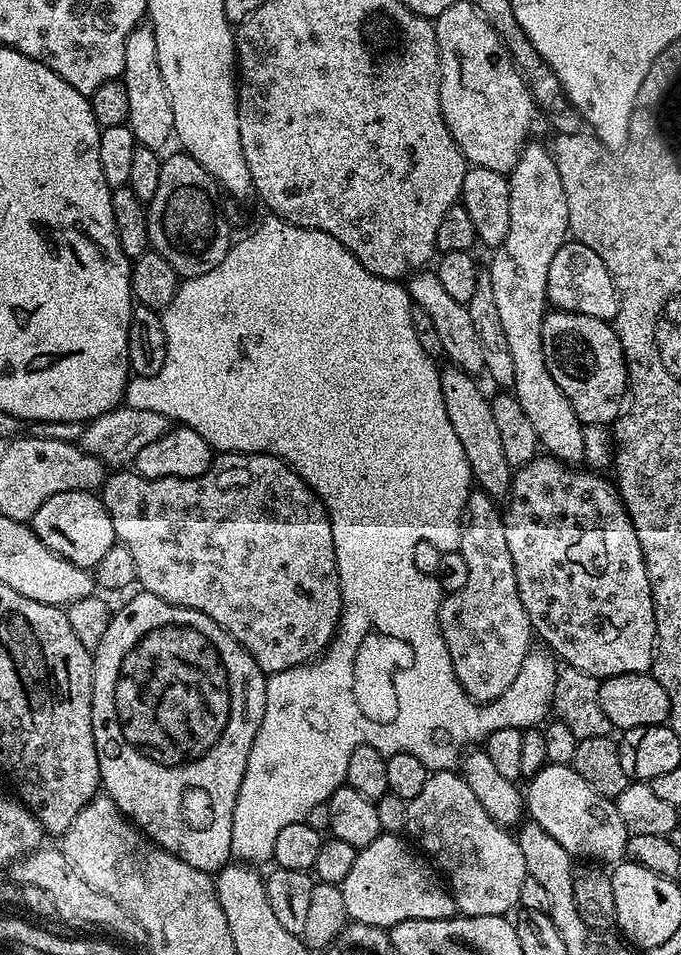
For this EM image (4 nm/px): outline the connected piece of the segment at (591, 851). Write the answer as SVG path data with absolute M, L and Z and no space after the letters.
M547 763L527 784L526 812L531 823L542 826L542 830L546 830L550 838L555 838L562 845L562 850L569 852L577 861L599 862L604 866L615 866L625 859L624 851L630 833L618 814L615 799L598 794L598 790L594 790L594 786L590 786L590 782L582 778L582 774L578 774L567 764Z

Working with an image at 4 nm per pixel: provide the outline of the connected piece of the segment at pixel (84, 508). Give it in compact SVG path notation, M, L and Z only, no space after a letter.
M67 492L66 494L54 494L54 498L46 498L46 502L42 502L42 506L38 506L38 510L32 515L30 527L32 533L47 548L54 550L54 554L66 558L66 562L70 562L74 566L89 570L95 569L96 564L102 562L106 550L110 550L110 546L117 543L114 522L106 510L104 501L96 492Z

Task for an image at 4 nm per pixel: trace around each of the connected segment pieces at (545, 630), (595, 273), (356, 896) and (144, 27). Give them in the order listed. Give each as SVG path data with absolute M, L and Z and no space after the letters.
M547 454L537 455L529 464L521 464L513 471L512 485L508 490L506 503L502 508L502 519L506 530L506 546L510 546L510 558L514 562L514 578L518 586L518 598L522 598L522 606L526 606L526 614L532 623L532 631L537 637L545 640L547 651L559 658L570 668L577 668L597 680L608 680L618 674L634 674L648 672L652 667L656 651L656 611L654 610L654 593L650 586L650 578L646 570L646 560L642 554L640 535L634 530L632 517L624 508L623 499L608 480L603 480L596 470L583 470L569 466L562 460Z
M566 242L554 254L548 275L548 304L561 312L577 312L593 316L596 320L615 321L620 299L616 293L616 282L610 278L608 264L582 242Z
M381 834L370 846L359 849L350 874L340 885L342 898L346 898L349 921L357 924L373 924L375 928L389 929L393 924L407 920L448 920L457 915L456 900L434 871L433 865L407 839L396 834Z
M141 22L134 30L130 30L130 38L126 38L126 66L122 77L126 86L126 94L130 101L130 114L127 126L134 134L137 145L141 148L160 150L160 147L174 136L174 110L170 110L170 98L166 94L166 82L162 82L162 70L158 66L158 42L154 42L152 25Z

